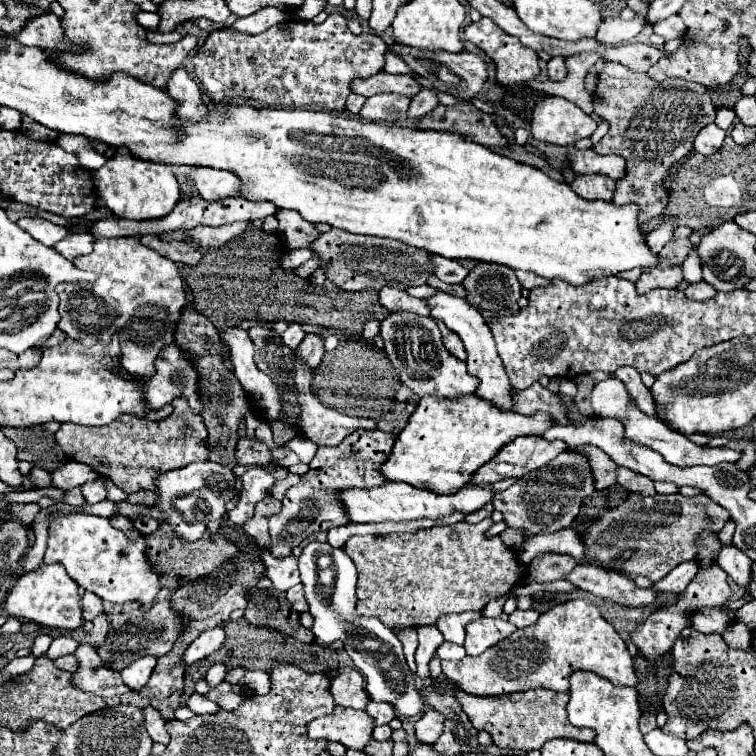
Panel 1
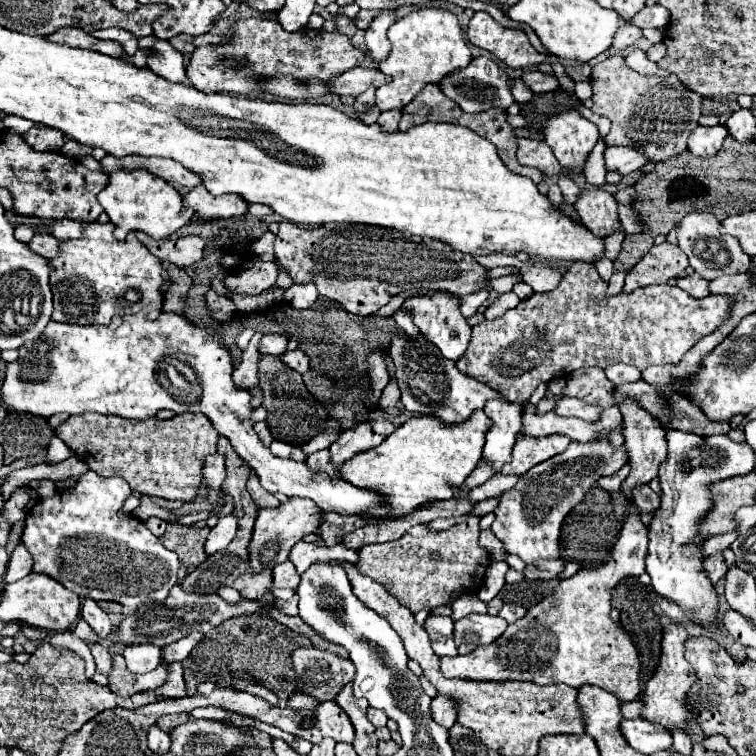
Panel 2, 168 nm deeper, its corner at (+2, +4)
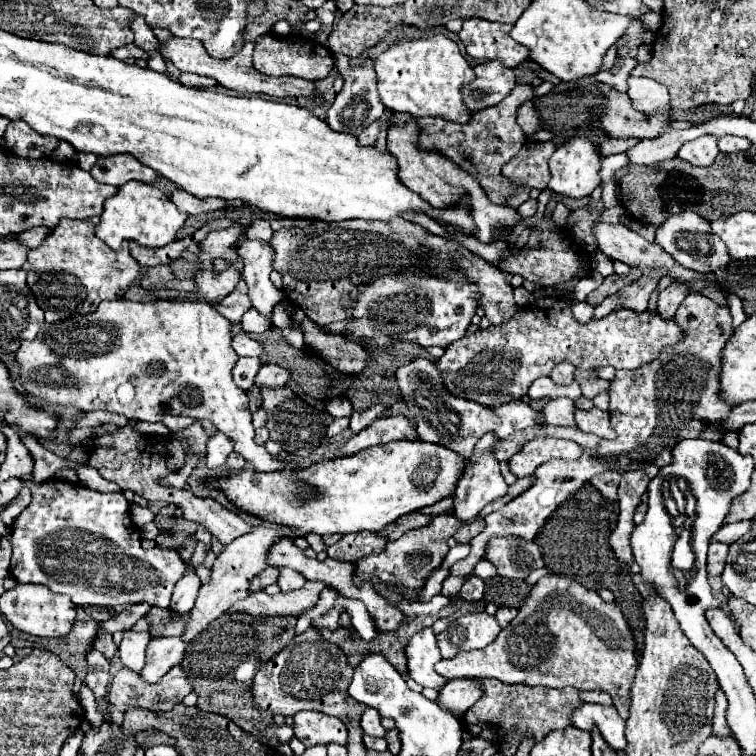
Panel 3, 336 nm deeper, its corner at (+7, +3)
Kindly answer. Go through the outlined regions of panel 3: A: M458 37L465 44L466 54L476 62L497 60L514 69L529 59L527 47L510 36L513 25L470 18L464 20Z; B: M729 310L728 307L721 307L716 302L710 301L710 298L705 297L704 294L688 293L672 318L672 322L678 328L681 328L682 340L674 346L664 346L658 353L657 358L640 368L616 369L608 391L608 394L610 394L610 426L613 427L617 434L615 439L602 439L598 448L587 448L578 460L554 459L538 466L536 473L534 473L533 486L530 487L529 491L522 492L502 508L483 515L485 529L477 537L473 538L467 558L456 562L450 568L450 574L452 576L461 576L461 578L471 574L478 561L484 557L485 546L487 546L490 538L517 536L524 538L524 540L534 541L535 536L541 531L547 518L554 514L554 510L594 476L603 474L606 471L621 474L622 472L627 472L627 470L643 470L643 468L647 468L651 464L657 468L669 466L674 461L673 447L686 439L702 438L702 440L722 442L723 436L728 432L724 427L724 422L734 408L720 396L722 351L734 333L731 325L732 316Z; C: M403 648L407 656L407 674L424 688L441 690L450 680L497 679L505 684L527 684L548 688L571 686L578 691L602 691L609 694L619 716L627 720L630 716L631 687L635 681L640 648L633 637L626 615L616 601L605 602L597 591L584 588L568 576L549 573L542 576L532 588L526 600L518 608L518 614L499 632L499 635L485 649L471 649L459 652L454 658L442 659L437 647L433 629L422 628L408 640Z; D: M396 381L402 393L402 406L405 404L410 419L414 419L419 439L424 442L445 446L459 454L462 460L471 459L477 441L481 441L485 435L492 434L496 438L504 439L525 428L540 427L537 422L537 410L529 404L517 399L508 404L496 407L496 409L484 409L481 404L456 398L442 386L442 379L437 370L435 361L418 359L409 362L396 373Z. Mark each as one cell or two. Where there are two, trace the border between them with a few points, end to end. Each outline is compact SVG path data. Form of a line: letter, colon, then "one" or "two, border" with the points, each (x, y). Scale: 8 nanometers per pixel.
A: one
B: one
C: two, border (441, 658), (435, 665), (435, 670), (447, 681)
D: one

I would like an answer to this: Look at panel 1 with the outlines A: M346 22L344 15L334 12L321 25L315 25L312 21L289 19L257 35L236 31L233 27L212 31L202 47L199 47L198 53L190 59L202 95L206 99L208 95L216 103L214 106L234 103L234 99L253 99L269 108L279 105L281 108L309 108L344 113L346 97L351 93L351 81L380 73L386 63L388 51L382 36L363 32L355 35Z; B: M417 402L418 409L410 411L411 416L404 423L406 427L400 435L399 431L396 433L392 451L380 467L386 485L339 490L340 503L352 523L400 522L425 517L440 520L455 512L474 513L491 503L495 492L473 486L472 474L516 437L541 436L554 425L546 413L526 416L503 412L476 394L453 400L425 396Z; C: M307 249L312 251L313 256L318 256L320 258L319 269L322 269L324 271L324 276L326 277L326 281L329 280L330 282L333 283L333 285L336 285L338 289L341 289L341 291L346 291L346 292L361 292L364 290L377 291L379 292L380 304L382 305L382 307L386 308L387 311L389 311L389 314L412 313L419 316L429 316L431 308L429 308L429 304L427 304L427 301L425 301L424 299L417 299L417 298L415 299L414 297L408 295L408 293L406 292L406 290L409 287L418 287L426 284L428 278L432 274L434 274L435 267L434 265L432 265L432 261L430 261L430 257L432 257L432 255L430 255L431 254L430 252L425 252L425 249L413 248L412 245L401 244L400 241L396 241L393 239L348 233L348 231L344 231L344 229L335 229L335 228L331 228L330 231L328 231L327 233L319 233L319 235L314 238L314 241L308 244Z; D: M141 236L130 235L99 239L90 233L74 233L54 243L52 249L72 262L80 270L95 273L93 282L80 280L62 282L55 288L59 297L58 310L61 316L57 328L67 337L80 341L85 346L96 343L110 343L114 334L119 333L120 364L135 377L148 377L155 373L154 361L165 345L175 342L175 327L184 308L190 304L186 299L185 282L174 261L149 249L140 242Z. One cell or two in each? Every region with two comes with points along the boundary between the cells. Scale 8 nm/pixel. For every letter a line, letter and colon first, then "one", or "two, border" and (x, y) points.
A: one
B: two, border (387, 482), (407, 482), (440, 494), (451, 494), (465, 484), (470, 484)
C: two, border (378, 291), (386, 285), (395, 286), (405, 291)
D: two, border (97, 238), (89, 253), (75, 256), (70, 261)

